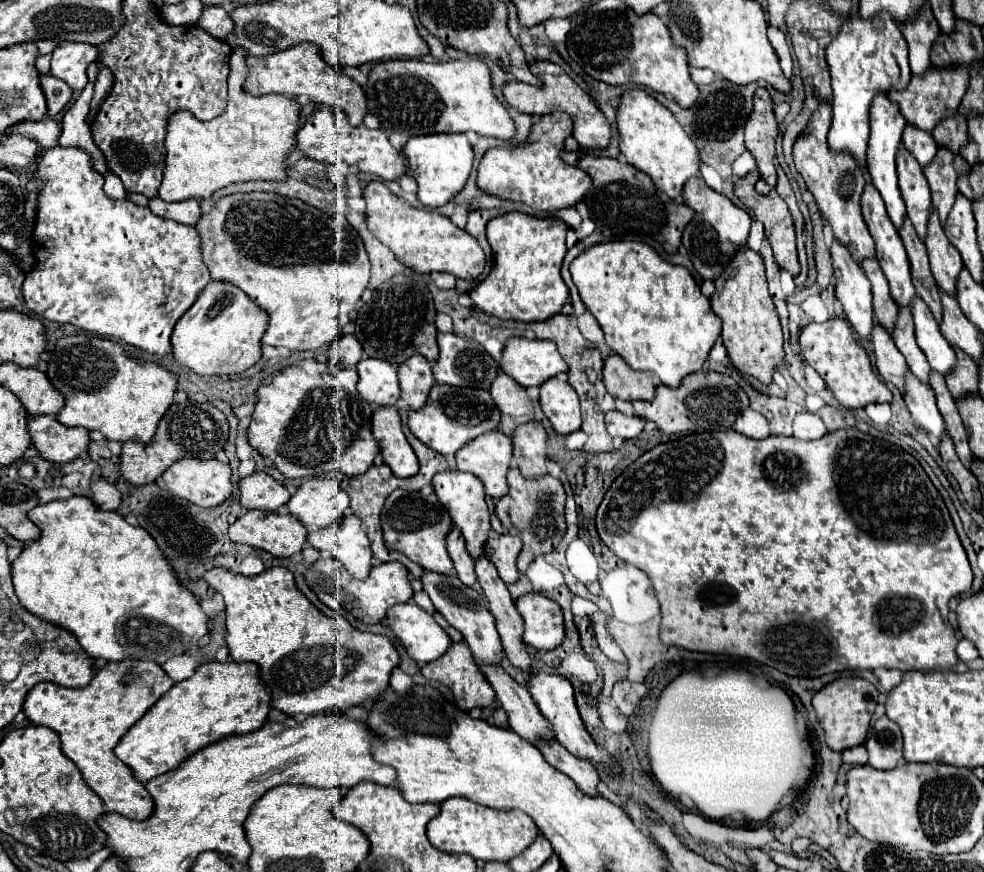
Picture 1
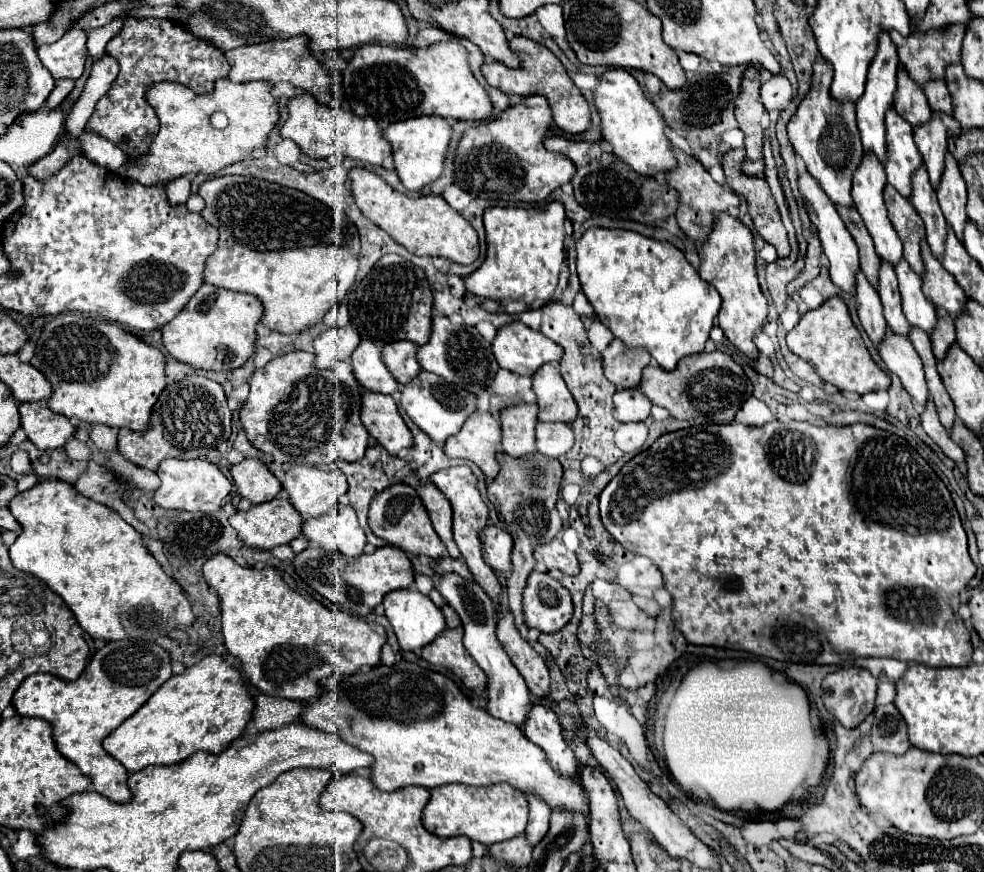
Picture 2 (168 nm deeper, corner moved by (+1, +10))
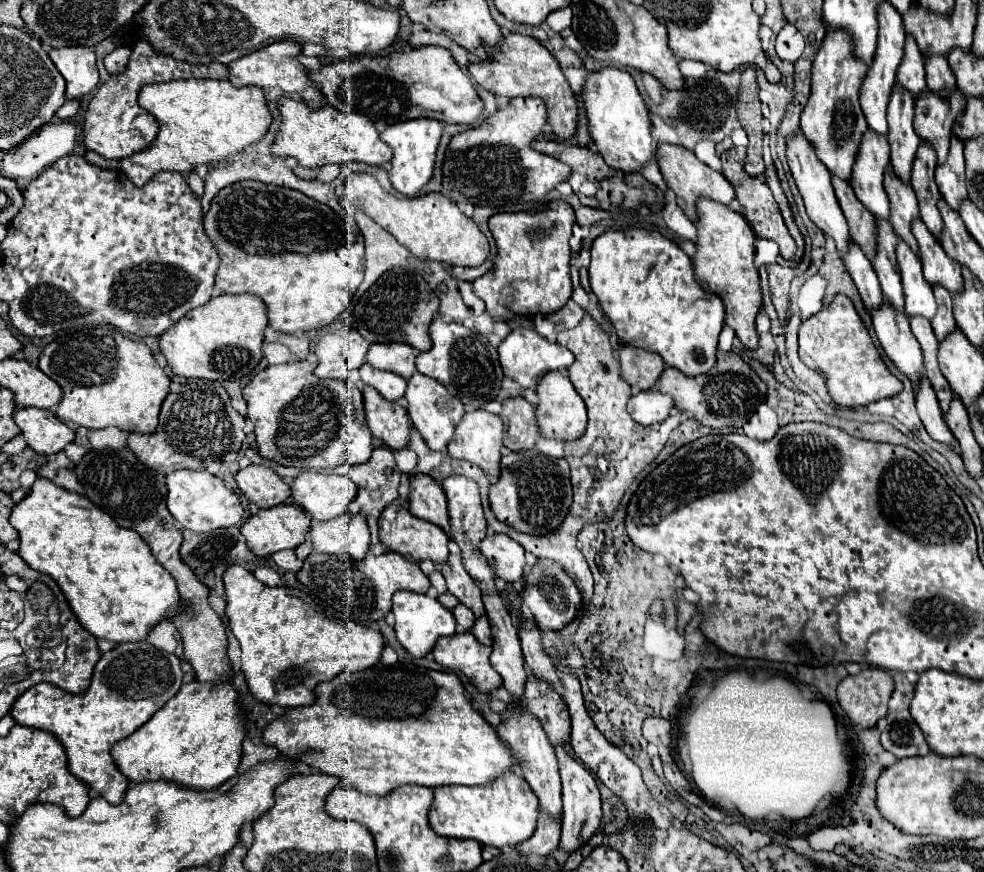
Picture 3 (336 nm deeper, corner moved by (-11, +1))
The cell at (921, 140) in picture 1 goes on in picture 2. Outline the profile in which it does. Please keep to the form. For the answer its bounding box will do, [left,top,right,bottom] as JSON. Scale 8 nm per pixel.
[894,64,930,128]

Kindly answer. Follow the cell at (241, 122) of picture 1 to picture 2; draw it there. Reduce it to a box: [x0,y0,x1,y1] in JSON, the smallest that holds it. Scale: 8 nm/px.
[126,78,278,186]

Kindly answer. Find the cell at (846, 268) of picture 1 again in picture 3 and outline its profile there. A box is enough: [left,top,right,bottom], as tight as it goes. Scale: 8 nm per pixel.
[786,133,850,257]

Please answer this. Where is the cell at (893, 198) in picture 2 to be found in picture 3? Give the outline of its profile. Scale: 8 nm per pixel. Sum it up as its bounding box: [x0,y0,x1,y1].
[886,171,920,255]

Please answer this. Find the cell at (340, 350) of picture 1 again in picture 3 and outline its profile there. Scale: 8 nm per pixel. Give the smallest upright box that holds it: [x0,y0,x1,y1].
[314,329,370,381]

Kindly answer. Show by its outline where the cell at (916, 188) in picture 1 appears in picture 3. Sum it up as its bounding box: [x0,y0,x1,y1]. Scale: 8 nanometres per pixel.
[888,85,922,185]

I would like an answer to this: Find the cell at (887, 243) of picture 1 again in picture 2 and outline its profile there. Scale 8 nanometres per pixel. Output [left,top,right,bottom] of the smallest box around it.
[852,154,902,264]

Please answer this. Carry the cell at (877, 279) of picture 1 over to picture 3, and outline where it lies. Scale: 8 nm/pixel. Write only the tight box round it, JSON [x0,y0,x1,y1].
[832,179,878,261]

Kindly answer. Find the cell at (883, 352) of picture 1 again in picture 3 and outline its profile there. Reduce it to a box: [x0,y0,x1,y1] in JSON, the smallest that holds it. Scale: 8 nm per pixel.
[844,243,884,311]

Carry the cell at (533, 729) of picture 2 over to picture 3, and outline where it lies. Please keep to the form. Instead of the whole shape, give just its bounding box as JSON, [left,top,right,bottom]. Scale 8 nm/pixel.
[554,743,602,855]

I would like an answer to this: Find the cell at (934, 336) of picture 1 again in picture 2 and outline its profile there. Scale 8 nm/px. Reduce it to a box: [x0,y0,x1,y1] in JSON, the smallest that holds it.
[896,258,936,332]

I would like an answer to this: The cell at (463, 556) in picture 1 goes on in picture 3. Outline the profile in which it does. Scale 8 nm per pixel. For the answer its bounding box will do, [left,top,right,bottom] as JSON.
[410,475,450,537]

